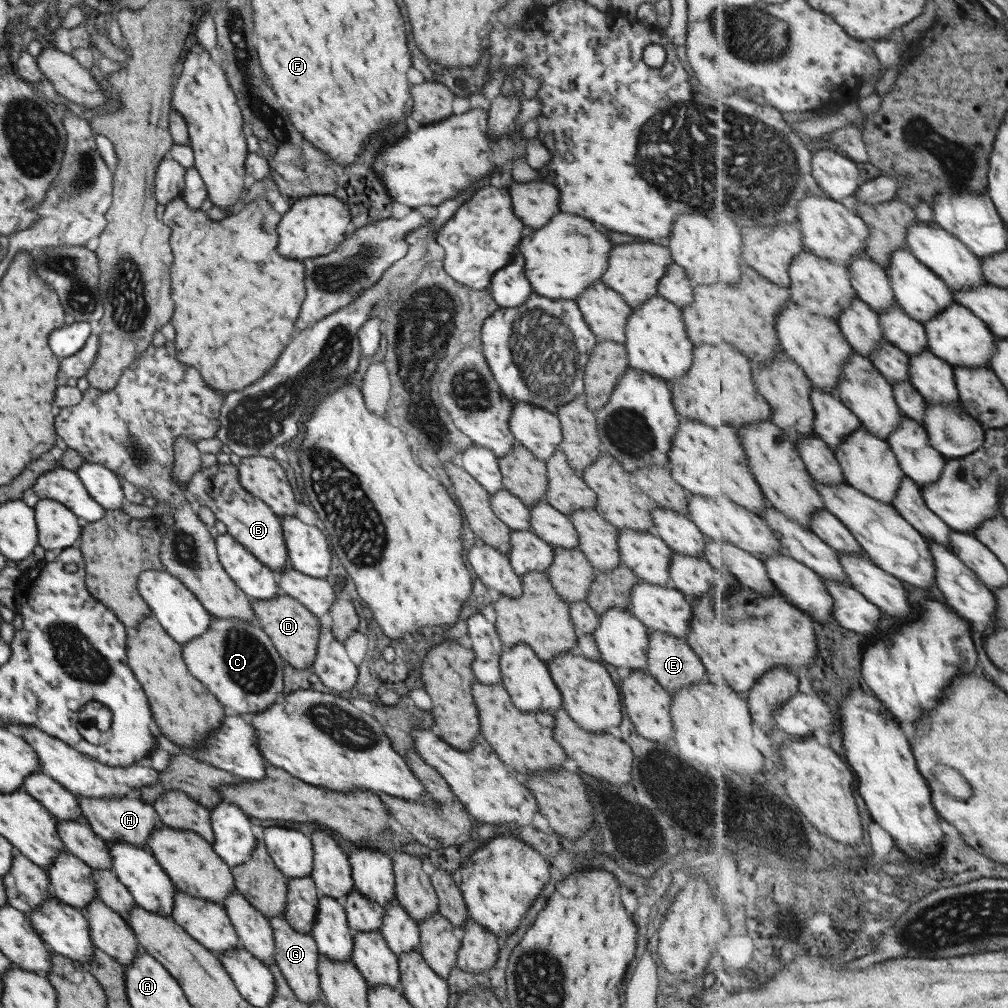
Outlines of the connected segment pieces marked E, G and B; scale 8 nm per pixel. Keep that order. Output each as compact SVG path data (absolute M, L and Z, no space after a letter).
M649 630L645 661L646 671L670 694L683 686L708 679L701 661L686 639L665 632Z
M271 916L267 917L267 920L271 925L273 941L275 941L275 966L279 968L280 974L283 975L295 998L306 1004L323 1000L319 988L318 973L315 970L318 965L318 950L311 935L309 933L301 934L292 929L283 916Z
M214 464L209 467L199 466L199 470L191 476L185 492L196 506L205 506L211 510L217 523L226 528L243 548L269 570L281 572L289 567L285 541L283 541L281 518L277 517L261 500L250 496L238 484L237 467L229 464Z

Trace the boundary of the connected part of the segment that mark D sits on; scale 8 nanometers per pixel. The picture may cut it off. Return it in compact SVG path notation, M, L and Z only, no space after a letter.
M278 594L271 600L250 600L254 622L270 638L279 656L295 670L310 667L315 660L317 640L320 636L320 623L298 600L285 594Z

